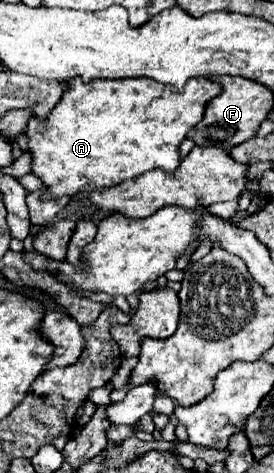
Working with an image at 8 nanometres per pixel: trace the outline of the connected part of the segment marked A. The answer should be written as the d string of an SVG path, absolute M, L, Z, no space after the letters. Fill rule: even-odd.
M145 77L95 79L91 82L81 82L81 78L69 80L69 90L61 96L59 104L45 118L33 116L25 128L25 136L29 138L29 152L33 158L31 172L43 180L47 190L43 200L111 188L121 184L125 178L135 178L155 168L173 172L179 166L179 144L185 140L185 134L191 130L191 126L203 118L207 102L219 92L219 86L207 78L189 80L183 92L171 88L171 84L159 84Z

